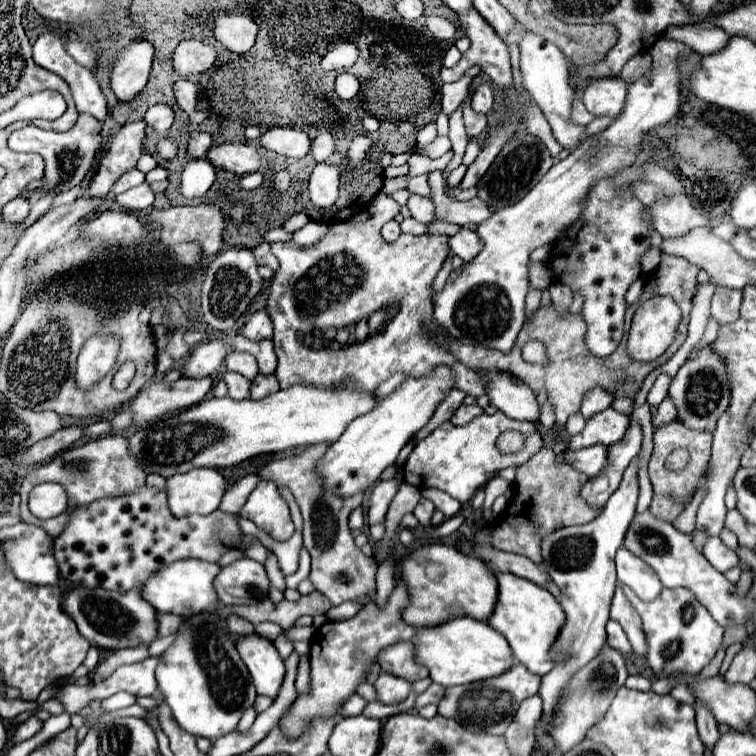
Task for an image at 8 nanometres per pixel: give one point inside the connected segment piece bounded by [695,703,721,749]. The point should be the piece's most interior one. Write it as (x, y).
(706, 722)

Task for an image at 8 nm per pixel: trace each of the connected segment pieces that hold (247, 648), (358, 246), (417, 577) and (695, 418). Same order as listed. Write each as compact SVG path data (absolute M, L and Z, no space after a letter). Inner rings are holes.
M253 633L237 643L237 651L253 677L257 695L275 699L285 677L285 665L275 645L269 639Z
M367 219L367 221L365 221L365 223L357 223L357 225L355 225L355 223L351 223L351 221L345 221L345 223L333 223L333 225L331 225L331 227L329 227L329 231L327 231L327 235L325 235L325 237L323 237L323 239L321 239L321 241L317 241L317 243L315 243L315 245L311 245L311 247L295 247L295 245L287 245L287 243L271 243L271 253L273 253L273 255L275 255L275 257L277 257L277 259L279 259L279 269L277 269L277 271L275 271L275 275L273 275L273 281L271 281L271 291L269 291L269 299L267 299L267 305L265 305L265 311L267 311L267 315L269 315L269 317L271 317L271 323L273 323L273 343L275 343L275 353L277 353L277 359L279 359L279 365L277 365L277 371L275 371L275 377L277 377L277 379L279 379L279 383L281 383L281 389L289 389L289 387L291 387L291 385L293 385L293 383L311 383L311 385L349 385L349 387L363 387L363 389L369 389L369 391L375 391L375 389L377 389L377 387L379 387L379 385L381 385L381 383L383 383L383 381L387 381L387 379L389 379L389 377L391 377L391 375L395 375L395 373L399 373L399 371L401 371L401 373L405 373L405 375L411 375L411 377L417 377L417 379L421 379L421 377L429 377L429 373L431 373L431 371L433 371L433 369L435 369L435 367L439 367L439 365L445 365L445 367L449 367L449 369L451 369L451 371L453 371L453 375L455 375L455 387L457 387L457 389L461 389L461 391L465 391L465 393L467 393L467 395L473 395L473 397L481 397L481 395L485 395L485 389L483 389L483 377L481 377L481 371L473 371L473 369L469 369L469 367L465 367L465 365L461 365L461 363L459 363L459 361L457 361L457 359L455 359L455 357L453 357L453 355L451 355L451 353L449 353L449 351L445 351L445 349L443 349L443 347L439 347L439 345L435 345L435 343L433 343L433 341L429 341L429 337L427 337L427 333L425 333L425 331L427 331L427 329L435 329L435 331L441 331L441 327L439 327L439 325L435 325L435 321L433 321L433 315L431 315L431 313L433 313L433 301L431 301L431 287L433 287L433 279L435 279L435 277L437 277L437 273L439 273L439 269L441 269L441 265L443 265L443 261L445 261L445 257L447 257L447 235L419 235L419 237L417 237L417 235L401 235L401 237L399 237L399 239L397 239L397 241L395 241L395 243L387 243L387 241L383 241L383 237L381 237L381 233L379 233L379 231L377 231L377 227L379 227L379 225L373 225L373 223L371 223L371 219ZM375 313L379 313L379 315L381 315L381 323L377 323L377 327L371 327L371 329L369 329L369 327L363 327L363 329L357 329L357 327L359 327L359 325L361 325L361 323L369 323L369 319L371 319L371 317L373 317L373 315L375 315Z
M423 545L409 551L401 559L401 577L405 579L411 595L403 619L413 627L437 627L455 617L471 617L487 621L497 603L497 577L485 561L463 555L447 545Z
M705 347L697 359L685 361L685 365L679 369L675 375L669 397L673 399L677 411L679 411L679 421L693 431L715 431L715 423L721 417L721 413L729 407L729 379L725 373L725 365L717 355L713 353L711 347Z

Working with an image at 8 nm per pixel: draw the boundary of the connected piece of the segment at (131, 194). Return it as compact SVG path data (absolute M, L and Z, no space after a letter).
M143 183L143 185L137 185L137 187L133 187L133 189L117 195L115 199L117 199L117 203L119 203L123 209L127 209L127 211L141 211L141 209L151 207L155 197L153 197L151 187L149 187L147 183Z

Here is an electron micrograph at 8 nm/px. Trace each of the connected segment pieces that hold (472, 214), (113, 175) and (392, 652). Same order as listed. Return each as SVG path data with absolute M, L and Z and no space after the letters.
M441 171L429 173L429 183L433 187L433 201L437 207L439 221L449 221L449 223L457 223L457 225L467 225L467 223L479 225L493 215L493 209L481 199L457 201L457 199L447 197L441 187Z
M137 121L137 123L125 123L113 137L111 143L107 145L99 169L95 173L95 177L89 183L89 189L85 191L83 197L91 197L91 199L101 199L107 197L107 193L111 191L111 185L127 171L131 171L137 165L137 159L141 157L143 143L145 137L145 123Z
M411 641L383 649L379 655L379 665L383 671L397 677L405 677L407 681L429 677L429 671L423 665L415 663L415 645Z

